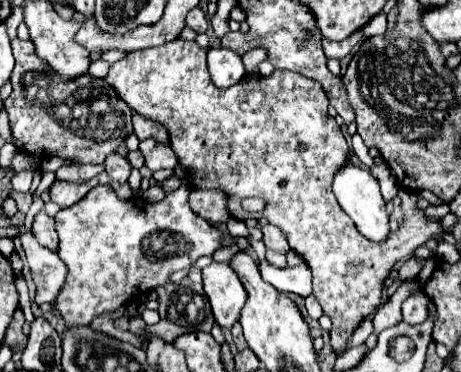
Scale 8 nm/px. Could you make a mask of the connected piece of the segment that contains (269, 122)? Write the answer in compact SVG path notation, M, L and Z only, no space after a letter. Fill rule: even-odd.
M179 37L173 43L165 43L155 49L127 53L109 67L105 81L129 107L139 111L143 117L155 119L167 127L171 149L177 153L181 165L191 173L191 187L225 191L229 195L227 207L231 217L243 219L245 211L241 207L241 199L245 197L261 197L265 201L265 209L259 217L279 227L285 233L291 249L297 251L313 271L313 295L321 303L323 313L333 321L331 345L335 353L343 351L349 333L365 317L377 311L381 303L383 281L387 279L393 265L409 257L433 235L443 233L441 217L427 217L425 211L417 207L415 193L403 187L397 195L401 199L405 217L401 227L393 231L389 239L383 243L373 243L357 231L355 223L349 219L349 215L345 215L345 211L341 211L341 205L331 191L333 173L345 165L349 145L337 121L327 113L329 103L325 91L321 91L321 85L313 83L313 79L305 79L305 75L297 75L297 71L273 71L271 77L245 75L241 83L229 89L219 89L213 85L207 69L207 51L201 49L195 41ZM297 143L305 143L307 149L297 153Z

